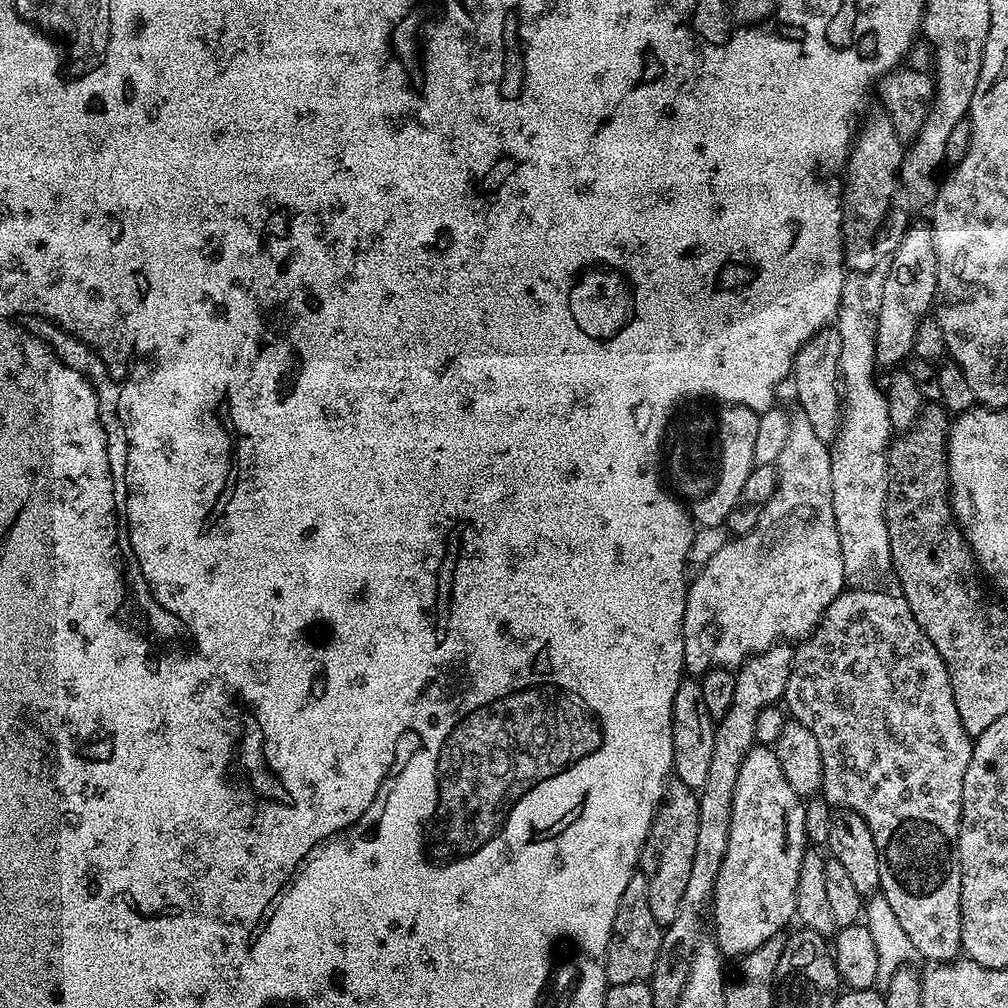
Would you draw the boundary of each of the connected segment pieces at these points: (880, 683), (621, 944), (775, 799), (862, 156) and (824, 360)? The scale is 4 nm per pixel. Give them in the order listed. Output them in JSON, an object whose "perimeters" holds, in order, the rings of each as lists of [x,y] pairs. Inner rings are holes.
{"perimeters":[[[[845,590],[830,604],[824,612],[823,620],[820,621],[820,627],[812,631],[812,635],[795,649],[783,703],[791,719],[806,726],[810,734],[818,738],[818,750],[822,750],[822,797],[826,803],[840,810],[858,813],[866,822],[866,826],[870,826],[870,834],[874,834],[874,846],[878,850],[880,892],[884,900],[890,902],[890,910],[894,910],[902,930],[906,930],[906,938],[910,938],[915,955],[925,956],[926,959],[932,960],[931,962],[951,962],[962,952],[960,946],[962,874],[958,854],[958,834],[960,803],[966,795],[964,779],[967,778],[968,767],[972,764],[974,740],[962,726],[962,718],[958,718],[958,706],[954,706],[954,694],[950,678],[946,674],[946,666],[938,650],[934,650],[934,642],[930,642],[930,638],[922,634],[922,626],[914,622],[914,614],[910,614],[910,606],[904,601],[903,595],[891,596],[888,592],[872,591],[876,590]]],[[[643,874],[632,876],[630,882],[626,882],[626,890],[623,892],[622,898],[618,898],[618,914],[614,914],[614,926],[606,950],[606,978],[609,985],[647,981],[658,962],[663,937],[664,933],[660,924],[654,922],[654,914],[650,914],[650,890],[646,878]]],[[[753,746],[746,754],[738,774],[738,786],[734,788],[726,858],[722,858],[722,870],[718,872],[716,890],[710,905],[710,917],[716,923],[714,939],[720,947],[721,956],[739,958],[747,952],[758,950],[758,946],[777,939],[781,935],[780,931],[796,920],[798,870],[802,870],[802,858],[810,844],[804,807],[805,801],[794,794],[790,782],[786,782],[786,774],[782,774],[782,766],[778,766],[775,751],[768,746]]],[[[883,114],[869,115],[859,125],[848,154],[846,187],[844,190],[844,262],[849,273],[871,273],[876,267],[876,248],[872,239],[888,216],[888,207],[898,194],[900,164],[905,145],[894,134],[890,118]]],[[[835,326],[823,328],[811,340],[798,350],[792,363],[791,383],[796,383],[796,400],[800,403],[799,411],[814,426],[814,434],[826,442],[836,439],[840,429],[842,397],[839,370],[839,359],[842,351],[842,340]]]]}

